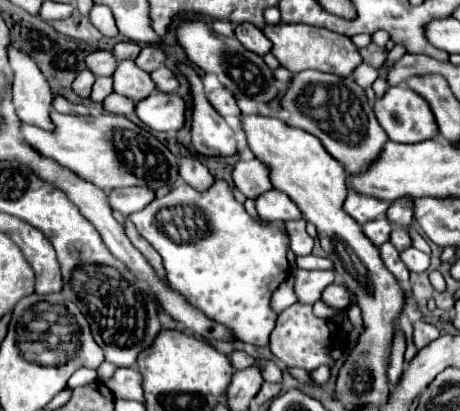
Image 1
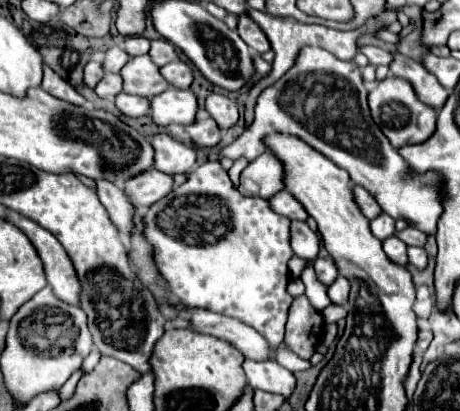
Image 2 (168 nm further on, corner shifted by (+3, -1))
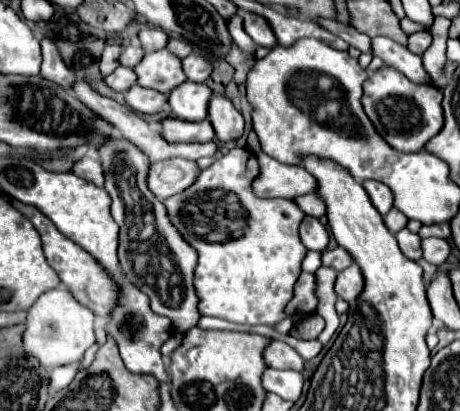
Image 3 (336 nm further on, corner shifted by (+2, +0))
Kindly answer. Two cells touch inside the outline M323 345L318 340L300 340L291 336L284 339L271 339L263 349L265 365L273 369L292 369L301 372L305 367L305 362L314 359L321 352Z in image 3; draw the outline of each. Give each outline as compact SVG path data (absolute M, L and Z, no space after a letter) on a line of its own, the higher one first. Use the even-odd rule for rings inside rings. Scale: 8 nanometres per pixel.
M286 336L284 340L286 344L298 352L305 362L314 359L323 348L323 345L318 340L300 340L291 336Z
M271 339L263 349L265 365L273 369L292 369L301 372L305 367L305 361L298 352L285 343L282 339Z

